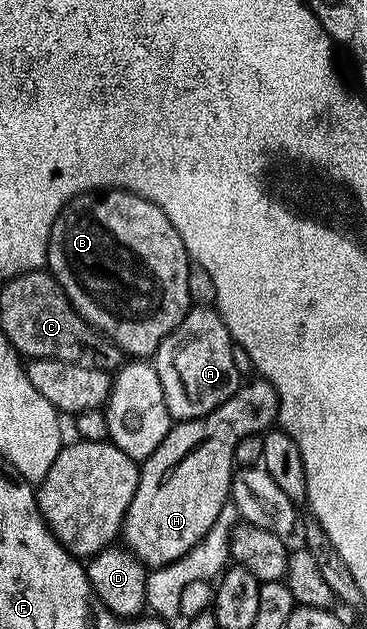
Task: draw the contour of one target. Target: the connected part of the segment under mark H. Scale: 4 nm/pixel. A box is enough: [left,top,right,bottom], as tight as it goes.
[121,379,279,569]

